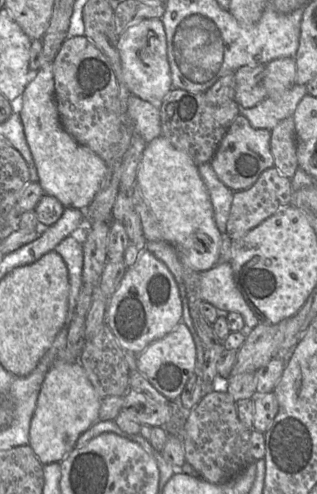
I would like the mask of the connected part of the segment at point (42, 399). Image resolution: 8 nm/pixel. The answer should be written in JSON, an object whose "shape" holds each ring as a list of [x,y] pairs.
{"shape":[[[56,360],[45,376],[30,423],[29,445],[43,465],[60,463],[75,448],[79,436],[99,420],[101,403],[79,361]]]}

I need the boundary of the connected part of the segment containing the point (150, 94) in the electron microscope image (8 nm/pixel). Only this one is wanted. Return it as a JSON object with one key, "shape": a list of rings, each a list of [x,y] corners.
{"shape":[[[161,18],[143,19],[131,24],[119,36],[118,50],[121,57],[123,78],[131,93],[152,104],[161,104],[172,87],[167,57],[167,40]]]}

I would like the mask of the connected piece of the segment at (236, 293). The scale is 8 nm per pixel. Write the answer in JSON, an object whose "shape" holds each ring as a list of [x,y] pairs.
{"shape":[[[218,263],[210,270],[201,272],[200,286],[203,301],[214,305],[220,314],[240,313],[248,330],[260,323],[238,289],[230,263]]]}

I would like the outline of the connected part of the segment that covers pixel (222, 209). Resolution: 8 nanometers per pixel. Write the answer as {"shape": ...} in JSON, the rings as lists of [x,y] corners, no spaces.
{"shape":[[[210,162],[198,165],[198,170],[210,196],[216,226],[224,235],[234,191],[219,180]]]}

